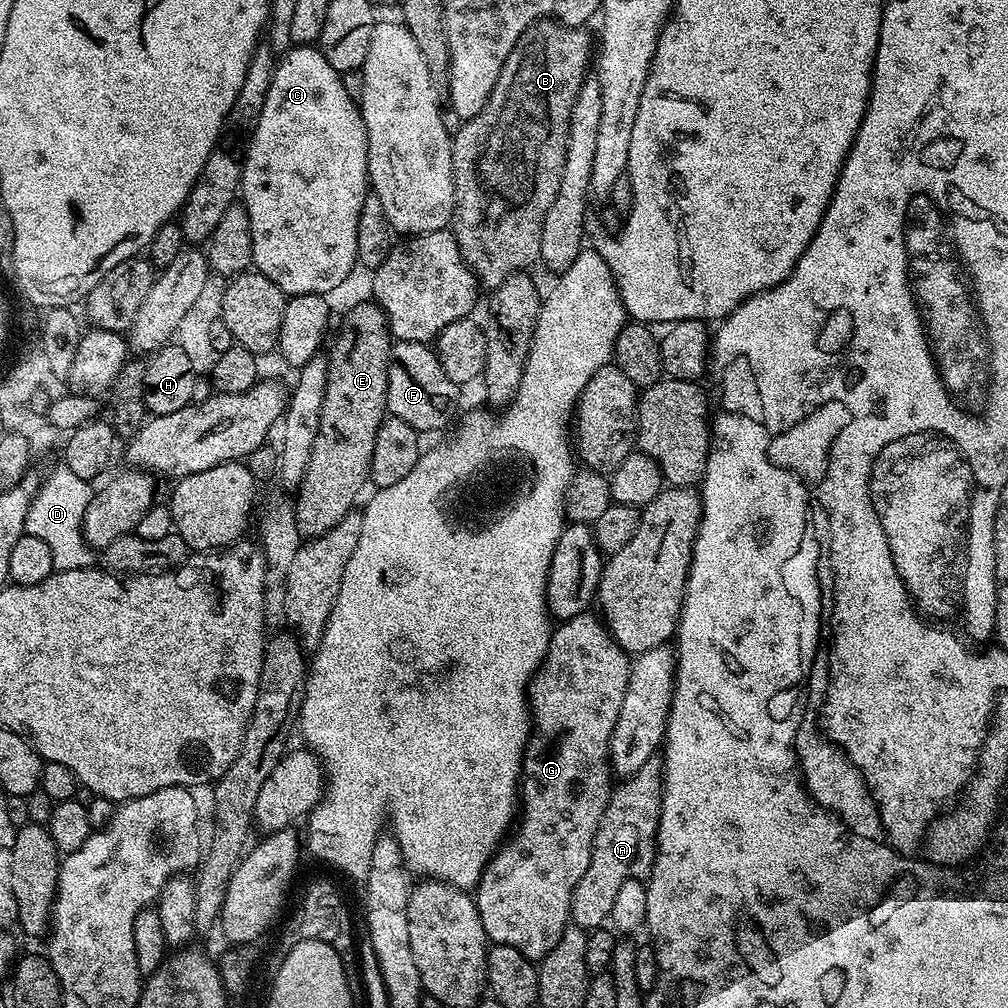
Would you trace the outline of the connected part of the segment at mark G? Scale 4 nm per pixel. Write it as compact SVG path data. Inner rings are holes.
M591 611L578 614L574 618L563 621L559 625L560 629L557 632L555 629L551 633L548 641L548 653L544 656L544 663L540 665L540 671L533 676L530 685L530 711L534 727L528 747L524 752L522 811L519 813L518 823L515 825L510 839L500 846L491 863L485 868L480 883L474 892L476 909L482 918L482 926L489 941L493 945L505 944L506 946L514 946L514 950L518 950L526 959L533 962L539 962L544 959L544 956L550 954L550 950L554 950L554 946L558 946L565 928L569 927L572 914L572 895L578 886L578 882L582 882L582 874L586 874L586 870L590 866L592 861L592 844L596 841L596 835L600 833L600 823L608 805L608 797L614 791L614 783L612 784L614 773L610 759L612 735L614 734L614 726L618 722L618 710L622 710L624 699L626 698L630 656L629 653L621 648L619 640L606 627L605 621L599 615L596 615L597 617L592 615Z

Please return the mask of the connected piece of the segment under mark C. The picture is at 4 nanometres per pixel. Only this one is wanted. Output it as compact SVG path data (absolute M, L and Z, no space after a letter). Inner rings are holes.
M292 46L287 52L283 53L276 61L276 69L272 75L270 82L270 90L266 94L266 102L262 106L262 114L258 118L258 126L254 130L251 140L248 142L248 155L244 157L244 173L242 174L242 182L240 183L240 196L246 214L250 214L250 238L252 239L252 263L255 271L261 272L266 278L270 278L270 282L274 282L274 286L278 286L284 291L285 297L291 298L301 296L302 294L318 294L319 296L328 296L332 291L347 278L352 272L352 267L357 267L358 261L358 214L362 214L362 202L370 195L370 181L368 178L368 139L366 138L366 126L364 119L360 113L360 106L357 101L350 98L350 94L346 94L346 86L344 85L344 77L341 73L334 70L334 66L330 66L330 62L326 62L326 58L320 53L319 47L316 46Z

